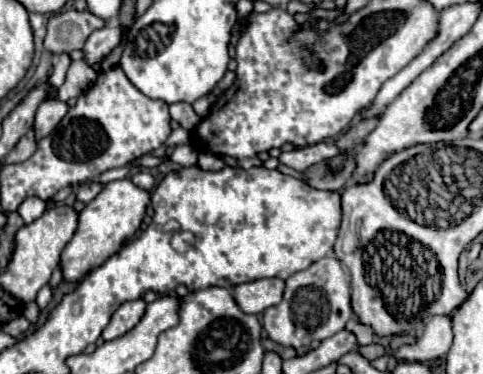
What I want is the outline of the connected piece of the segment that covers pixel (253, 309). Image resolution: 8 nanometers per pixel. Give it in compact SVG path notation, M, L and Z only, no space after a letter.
M257 279L251 283L237 285L233 289L233 299L245 313L257 315L281 303L283 287L285 287L283 279Z

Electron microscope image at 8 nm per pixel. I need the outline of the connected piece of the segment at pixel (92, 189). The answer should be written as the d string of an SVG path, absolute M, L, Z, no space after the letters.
M91 181L91 183L83 183L77 191L77 201L83 201L83 203L89 203L91 199L97 197L97 193L103 189L103 185L99 185L97 181Z

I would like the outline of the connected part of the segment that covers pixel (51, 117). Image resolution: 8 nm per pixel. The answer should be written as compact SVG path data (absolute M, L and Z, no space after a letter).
M55 99L43 101L35 115L35 141L47 137L57 127L57 123L65 117L67 111L69 111L67 103L57 103Z

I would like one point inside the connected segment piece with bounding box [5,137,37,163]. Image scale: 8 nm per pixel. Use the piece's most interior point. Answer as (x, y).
(21, 151)

